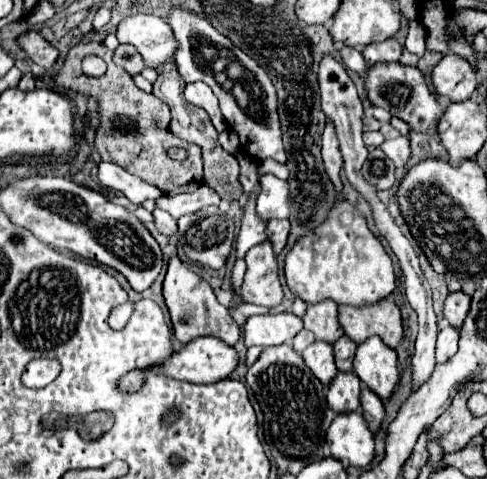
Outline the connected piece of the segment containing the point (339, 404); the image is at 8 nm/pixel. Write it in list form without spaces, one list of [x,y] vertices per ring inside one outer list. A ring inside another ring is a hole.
[[[337,371],[337,377],[333,377],[333,381],[329,383],[329,389],[327,389],[329,407],[335,413],[357,411],[361,407],[359,391],[361,391],[361,381],[355,373]]]

